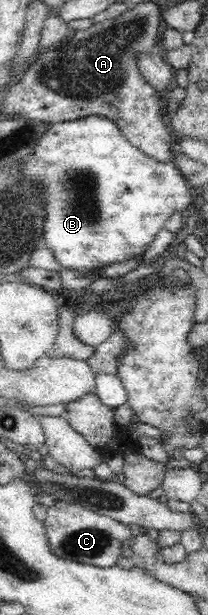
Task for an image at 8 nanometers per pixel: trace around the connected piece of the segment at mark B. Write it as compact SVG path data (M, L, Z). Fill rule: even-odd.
M91 115L67 122L50 124L36 147L16 163L16 182L40 190L44 202L44 227L41 241L54 254L62 269L102 269L108 263L130 259L144 253L149 243L164 229L166 219L188 205L192 197L186 189L186 178L174 162L160 163L134 147L114 120Z

